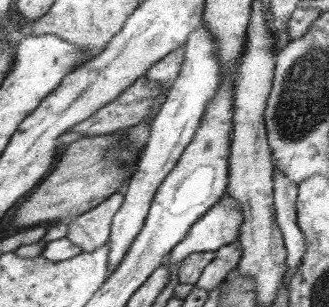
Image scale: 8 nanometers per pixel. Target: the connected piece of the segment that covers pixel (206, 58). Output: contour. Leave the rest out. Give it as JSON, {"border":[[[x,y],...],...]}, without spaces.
{"border":[[[205,22],[189,35],[184,48],[185,56],[177,79],[173,82],[165,102],[150,122],[150,135],[144,146],[143,156],[139,158],[137,169],[130,176],[127,191],[123,192],[123,204],[114,214],[108,240],[110,246],[108,276],[115,272],[129,246],[132,245],[133,239],[143,228],[157,189],[171,169],[177,166],[185,147],[192,141],[208,102],[215,100],[215,94],[223,78],[220,75],[219,59],[217,59],[217,41],[211,35],[211,31],[205,27]]]}

